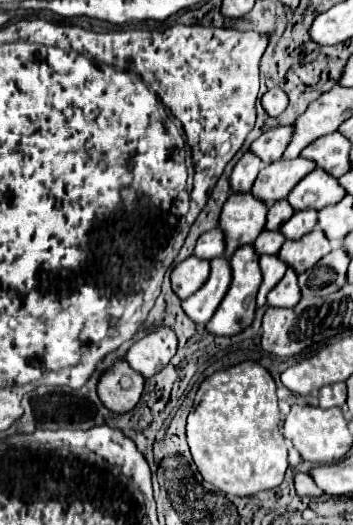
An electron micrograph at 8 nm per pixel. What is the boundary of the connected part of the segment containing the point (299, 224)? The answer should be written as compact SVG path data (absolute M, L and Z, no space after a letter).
M301 210L301 212L295 212L291 216L291 220L285 222L285 226L281 226L281 232L285 234L285 238L297 240L303 234L311 232L315 226L317 226L317 212L315 210Z

